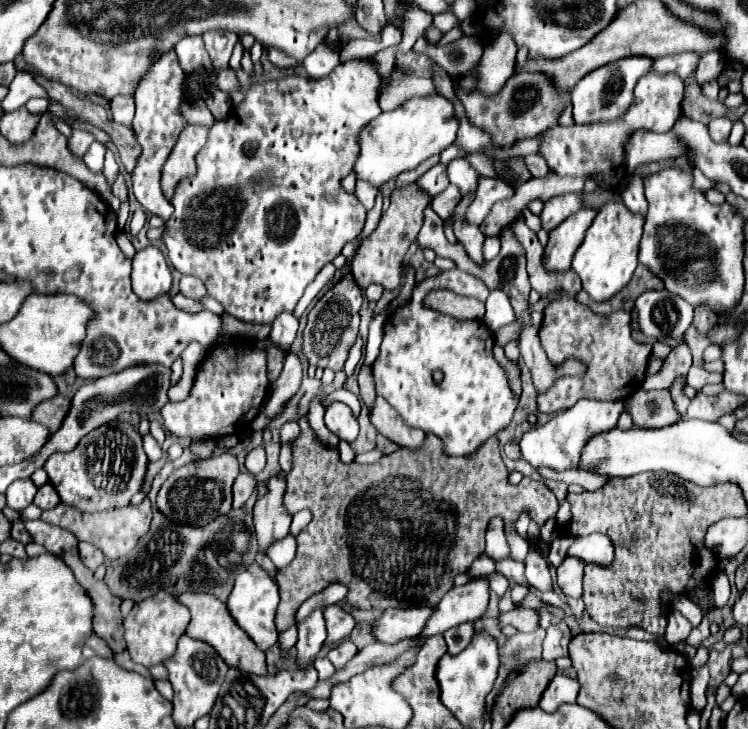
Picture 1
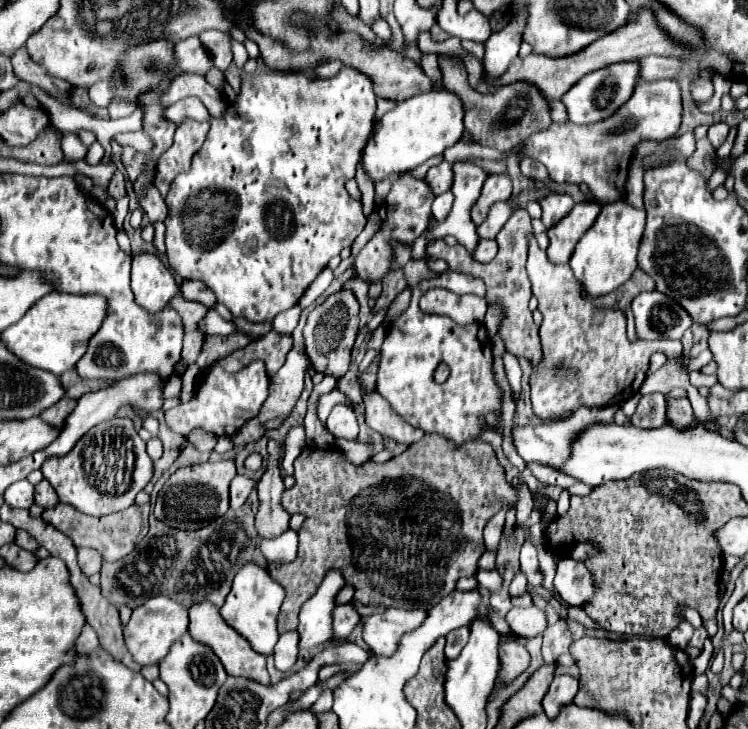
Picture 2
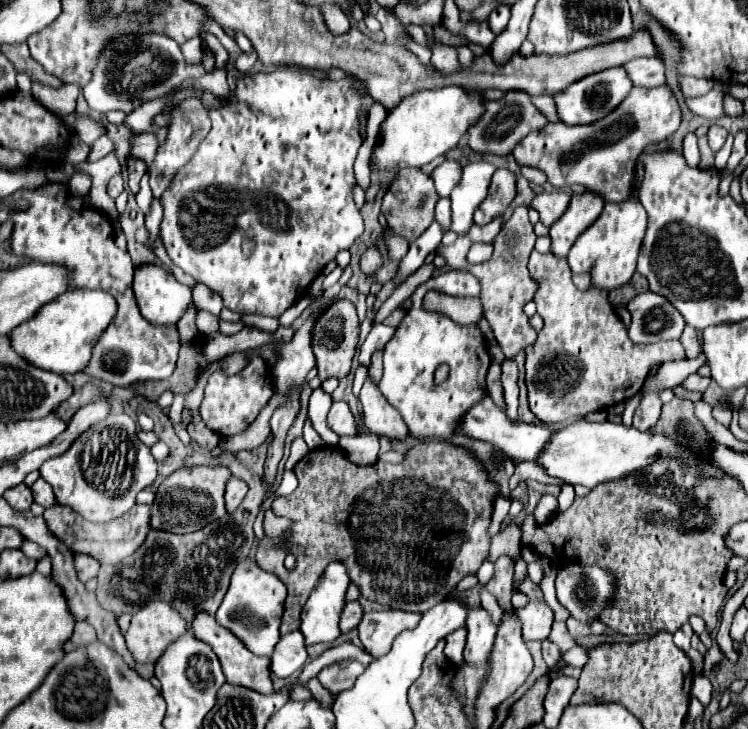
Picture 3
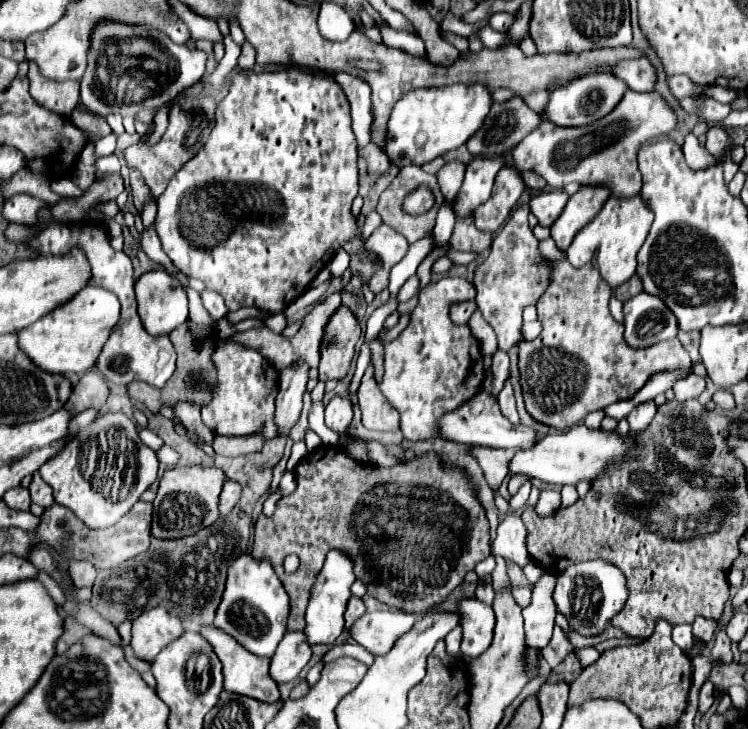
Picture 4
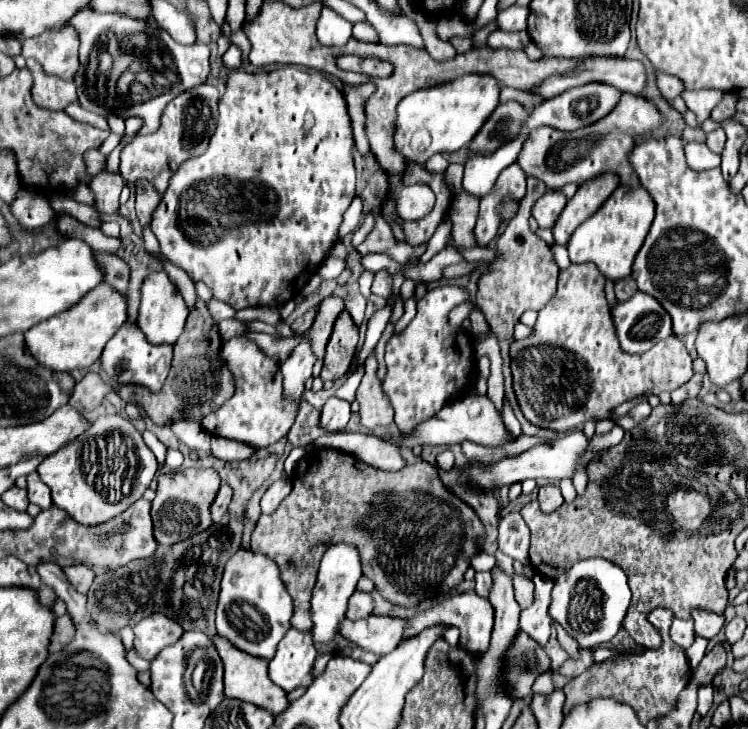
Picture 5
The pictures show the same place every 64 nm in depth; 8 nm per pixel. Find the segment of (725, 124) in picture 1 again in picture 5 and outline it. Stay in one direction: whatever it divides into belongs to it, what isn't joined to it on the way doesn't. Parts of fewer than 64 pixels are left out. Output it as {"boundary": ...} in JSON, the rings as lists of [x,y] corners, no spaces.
{"boundary":[[[722,128],[714,130],[708,134],[708,140],[706,140],[706,146],[714,152],[714,154],[720,154],[724,150],[724,142],[726,142],[726,134]]]}

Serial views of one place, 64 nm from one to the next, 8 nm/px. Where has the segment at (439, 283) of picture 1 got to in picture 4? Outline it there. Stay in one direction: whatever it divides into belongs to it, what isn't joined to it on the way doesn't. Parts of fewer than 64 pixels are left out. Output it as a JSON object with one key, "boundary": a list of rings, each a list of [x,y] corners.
{"boundary":[[[444,276],[420,290],[418,306],[410,314],[408,326],[400,336],[388,342],[384,356],[382,394],[400,412],[402,434],[408,440],[436,438],[440,434],[440,416],[454,412],[482,390],[484,356],[480,342],[468,326],[452,324],[448,306],[452,302],[474,300],[476,286],[462,276]]]}

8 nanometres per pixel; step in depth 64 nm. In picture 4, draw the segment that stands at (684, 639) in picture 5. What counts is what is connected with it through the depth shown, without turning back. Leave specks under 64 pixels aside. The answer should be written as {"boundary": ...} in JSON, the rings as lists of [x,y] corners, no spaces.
{"boundary":[[[678,624],[674,630],[672,630],[672,640],[676,646],[680,646],[684,652],[688,652],[692,648],[692,642],[694,642],[694,636],[692,636],[692,626],[690,624]]]}

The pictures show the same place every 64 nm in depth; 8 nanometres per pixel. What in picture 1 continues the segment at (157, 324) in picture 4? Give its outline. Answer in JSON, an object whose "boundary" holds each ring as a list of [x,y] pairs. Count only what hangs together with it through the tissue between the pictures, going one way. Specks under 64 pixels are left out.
{"boundary":[[[148,246],[132,258],[132,290],[142,300],[166,294],[172,286],[172,274],[164,254],[156,246]]]}

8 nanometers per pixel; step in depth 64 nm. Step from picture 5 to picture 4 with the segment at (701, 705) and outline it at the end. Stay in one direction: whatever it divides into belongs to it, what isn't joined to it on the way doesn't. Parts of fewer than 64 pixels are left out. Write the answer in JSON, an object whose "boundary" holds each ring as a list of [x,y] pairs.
{"boundary":[[[704,682],[702,688],[700,688],[700,708],[698,710],[708,710],[712,706],[712,692],[714,692],[714,686],[712,682]]]}

